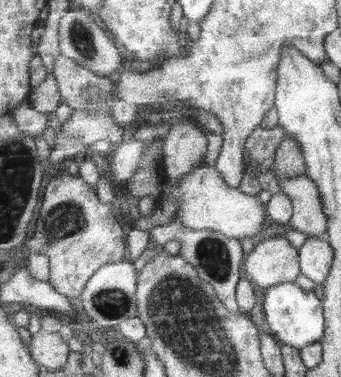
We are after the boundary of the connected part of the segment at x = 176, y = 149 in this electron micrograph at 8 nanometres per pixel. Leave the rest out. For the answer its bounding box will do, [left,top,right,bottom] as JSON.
[162,118,208,187]

